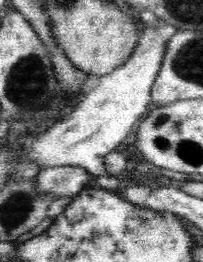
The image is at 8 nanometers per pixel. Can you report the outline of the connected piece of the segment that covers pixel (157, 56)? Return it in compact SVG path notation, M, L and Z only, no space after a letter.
M159 23L155 29L145 29L139 33L139 43L133 53L107 75L100 76L99 84L82 97L66 117L53 124L37 141L27 145L25 162L37 164L41 170L46 167L83 167L93 177L107 176L105 158L129 133L131 127L146 115L151 105L151 93L157 73L164 61L165 45L178 30L168 23Z

